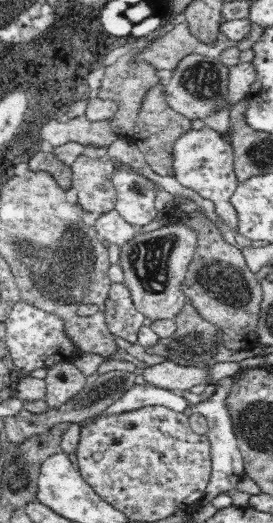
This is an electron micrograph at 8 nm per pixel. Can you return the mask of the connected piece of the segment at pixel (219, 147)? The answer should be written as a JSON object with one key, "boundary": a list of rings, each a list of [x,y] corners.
{"boundary":[[[206,125],[201,129],[187,132],[176,141],[173,148],[175,152],[173,167],[175,167],[176,180],[183,186],[192,188],[202,197],[212,200],[217,216],[235,232],[238,219],[230,198],[238,186],[238,180],[234,171],[232,145],[223,137]]]}

